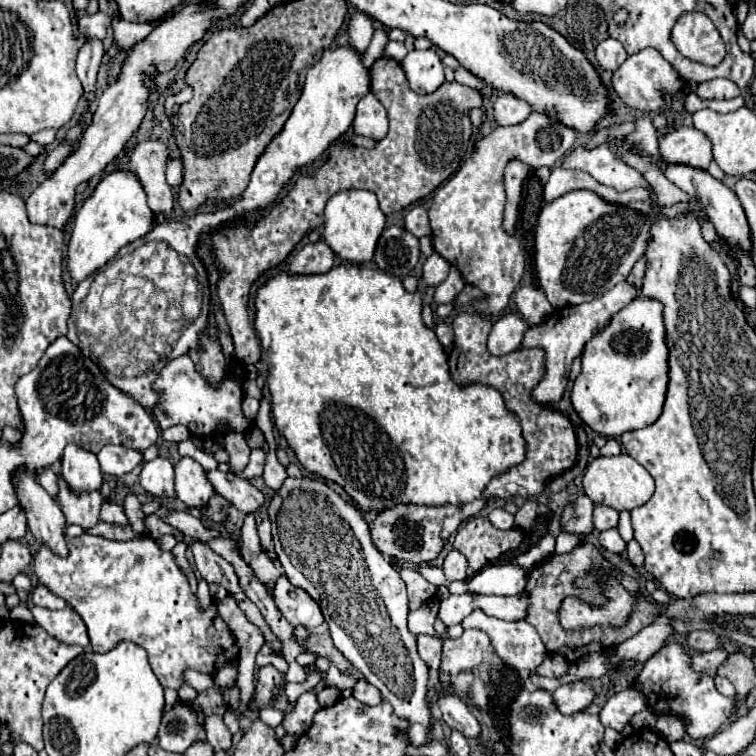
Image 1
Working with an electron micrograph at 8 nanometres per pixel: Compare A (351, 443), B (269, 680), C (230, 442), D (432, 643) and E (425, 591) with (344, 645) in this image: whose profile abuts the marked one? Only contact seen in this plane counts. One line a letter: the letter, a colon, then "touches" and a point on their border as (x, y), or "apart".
A: touches (356, 506)
B: apart
C: apart
D: touches (420, 656)
E: touches (405, 587)

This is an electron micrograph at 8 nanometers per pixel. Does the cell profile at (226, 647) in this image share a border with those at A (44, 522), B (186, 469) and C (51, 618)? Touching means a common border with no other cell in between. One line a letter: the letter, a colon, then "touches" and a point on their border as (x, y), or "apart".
A: touches (54, 552)
B: apart
C: touches (83, 621)

